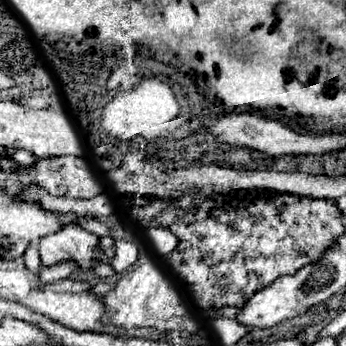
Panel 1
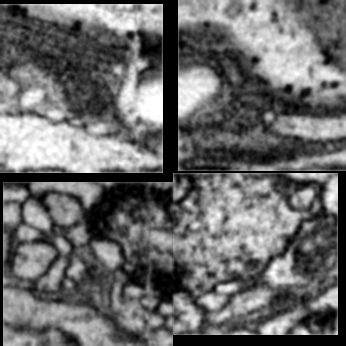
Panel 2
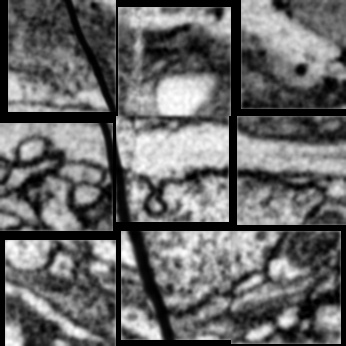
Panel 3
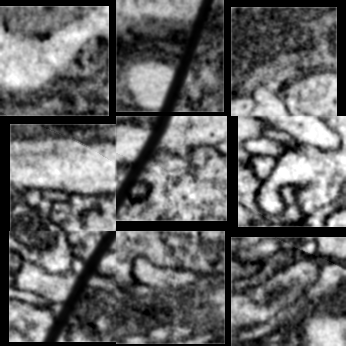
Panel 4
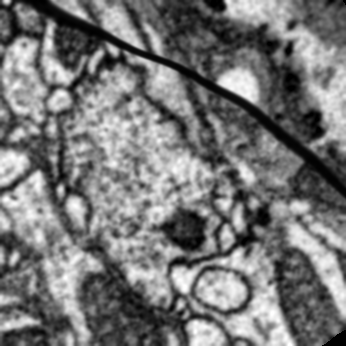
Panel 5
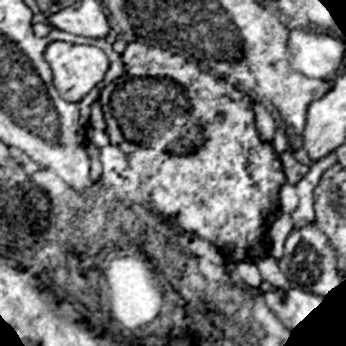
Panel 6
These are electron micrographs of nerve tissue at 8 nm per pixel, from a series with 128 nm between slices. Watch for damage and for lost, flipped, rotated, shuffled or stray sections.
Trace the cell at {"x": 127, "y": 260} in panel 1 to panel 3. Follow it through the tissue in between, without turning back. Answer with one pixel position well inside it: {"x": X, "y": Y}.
{"x": 52, "y": 194}

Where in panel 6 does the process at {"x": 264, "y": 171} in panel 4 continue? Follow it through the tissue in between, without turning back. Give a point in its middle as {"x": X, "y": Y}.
{"x": 98, "y": 122}

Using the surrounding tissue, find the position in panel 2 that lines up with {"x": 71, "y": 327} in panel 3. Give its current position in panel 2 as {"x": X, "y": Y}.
{"x": 59, "y": 329}

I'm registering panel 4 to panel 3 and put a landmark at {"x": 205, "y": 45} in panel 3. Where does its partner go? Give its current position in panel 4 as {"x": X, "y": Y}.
{"x": 146, "y": 43}

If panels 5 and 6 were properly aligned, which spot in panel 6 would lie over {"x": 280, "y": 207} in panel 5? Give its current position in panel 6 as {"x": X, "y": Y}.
{"x": 61, "y": 160}

